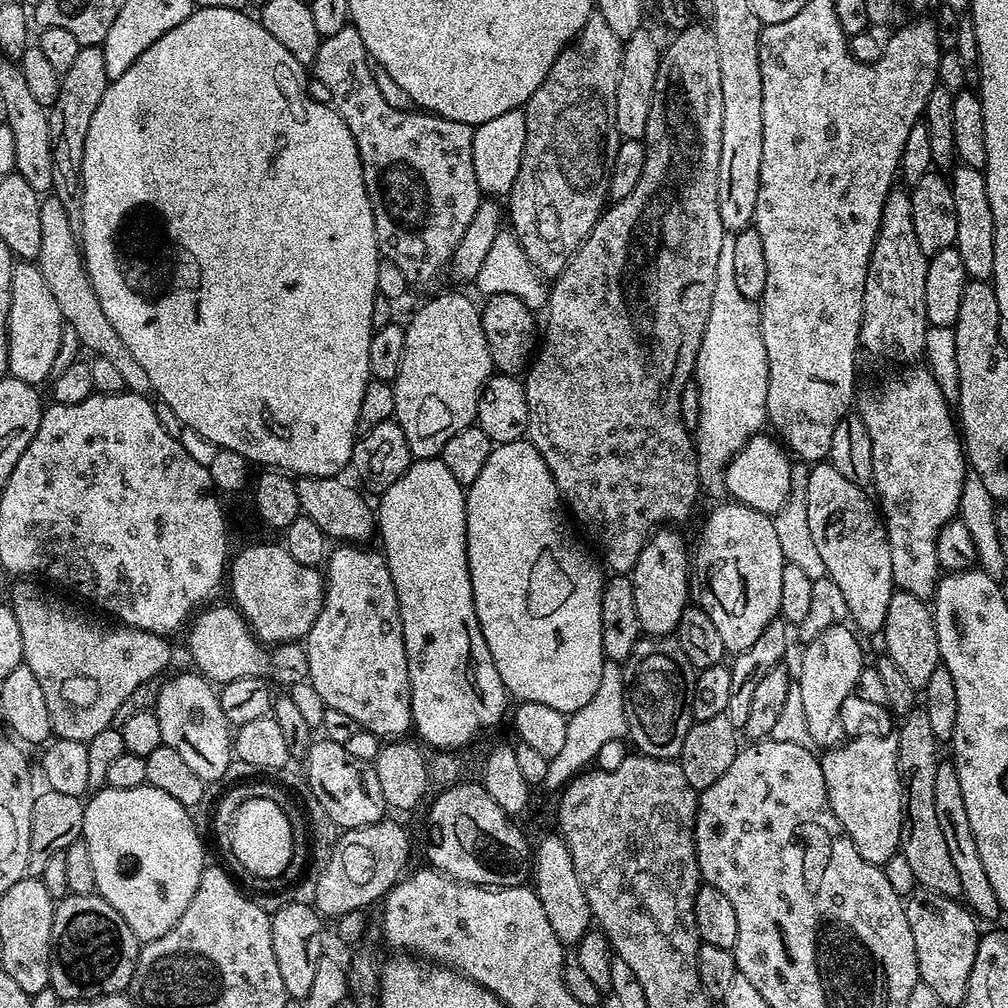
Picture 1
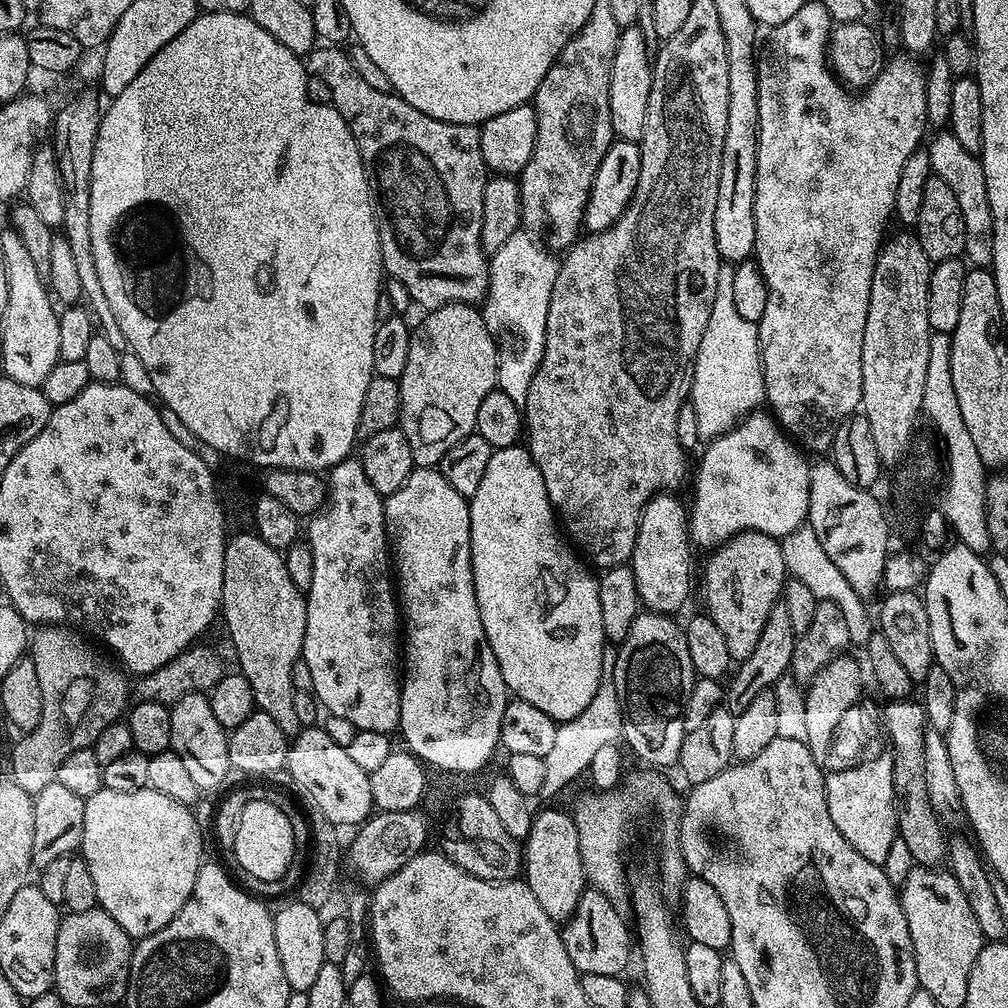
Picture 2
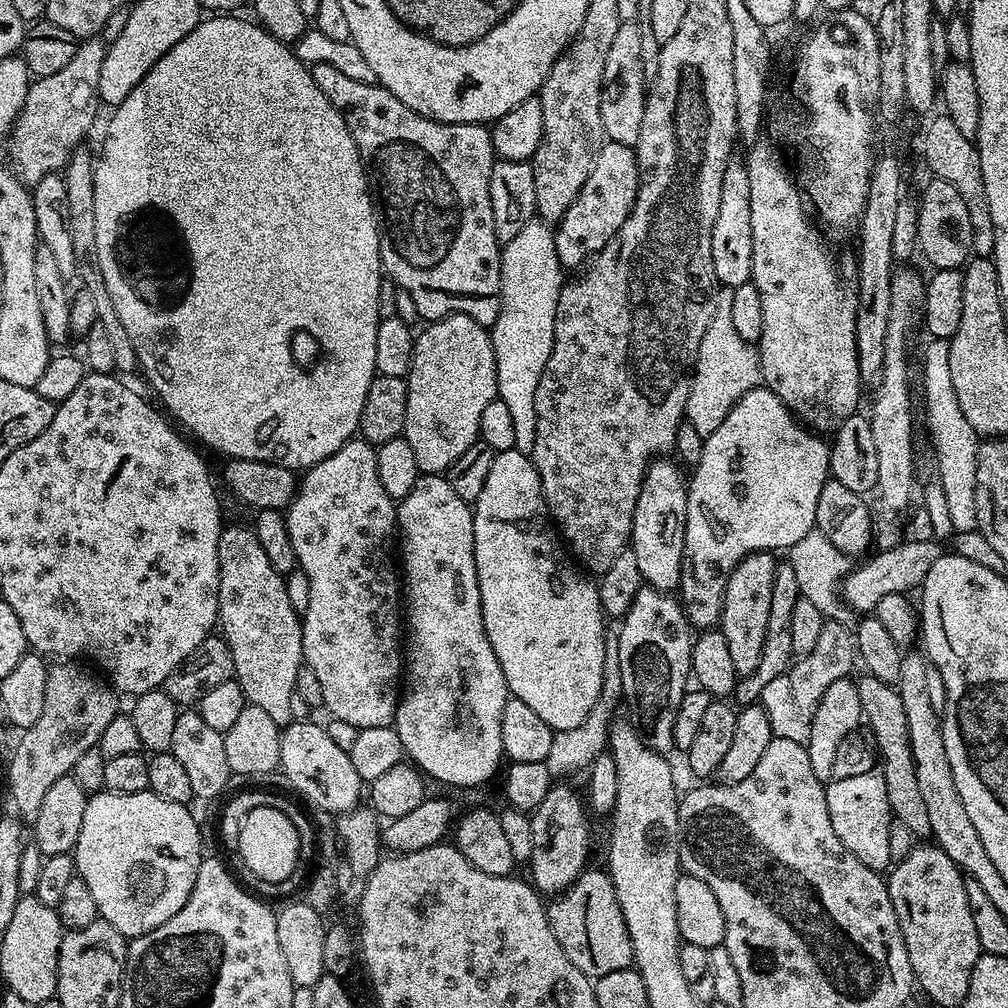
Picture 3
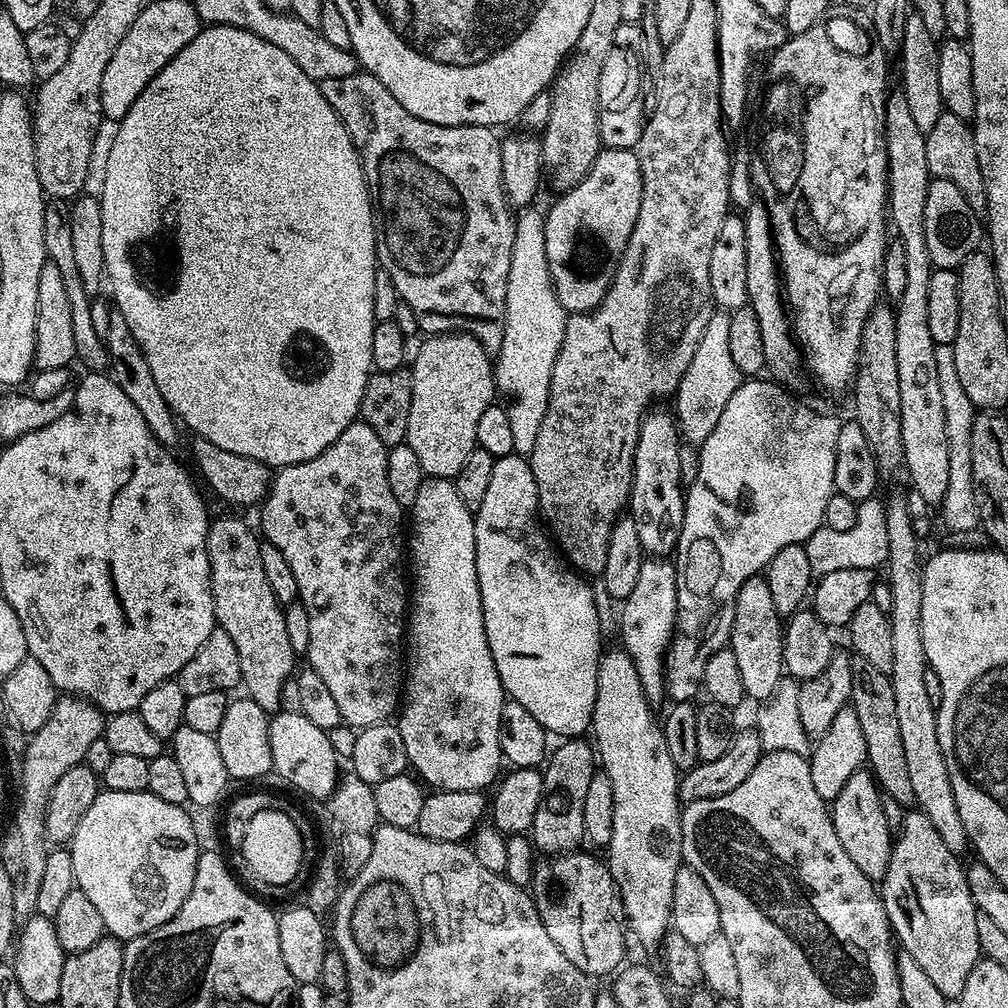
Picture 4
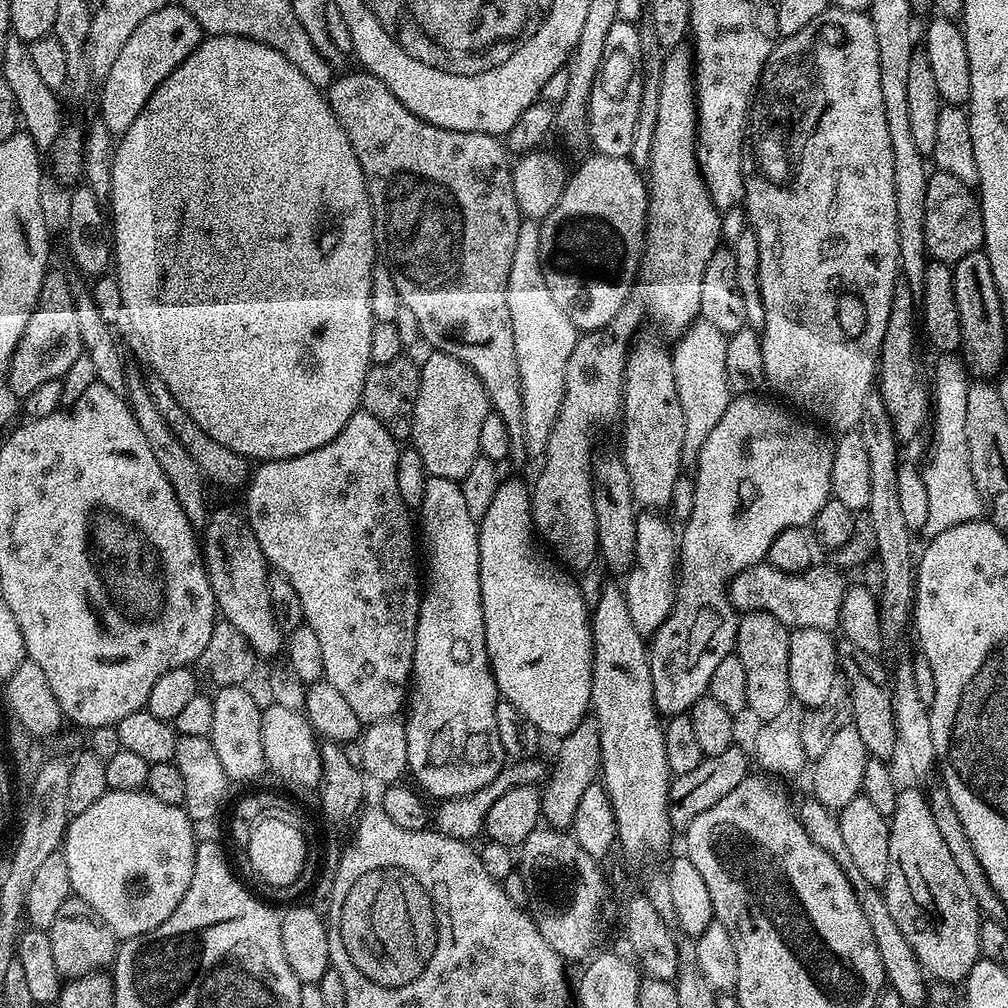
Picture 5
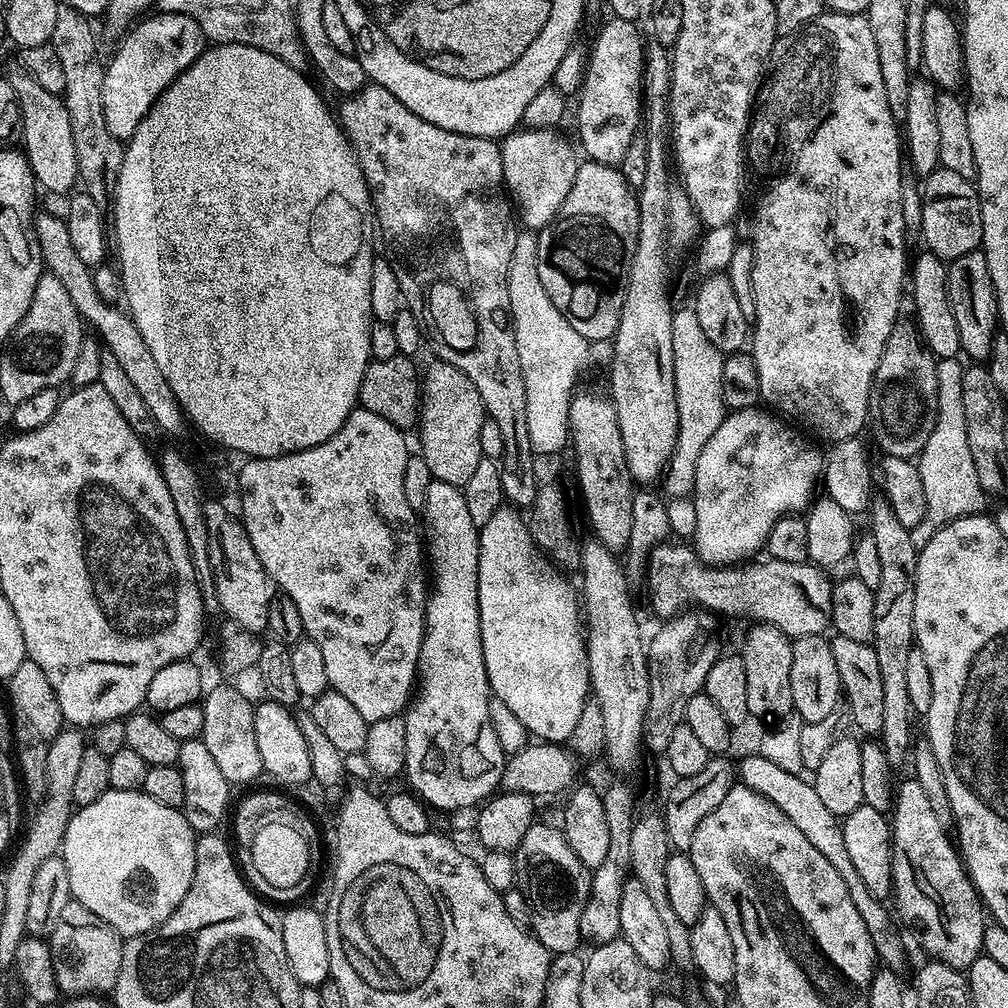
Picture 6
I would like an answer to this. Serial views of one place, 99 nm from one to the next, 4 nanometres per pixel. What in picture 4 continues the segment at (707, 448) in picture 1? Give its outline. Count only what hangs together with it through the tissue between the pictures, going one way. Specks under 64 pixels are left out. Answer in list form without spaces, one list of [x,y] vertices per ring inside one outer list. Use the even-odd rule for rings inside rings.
[[[723,310],[713,311],[710,322],[706,322],[706,330],[702,333],[702,342],[698,342],[698,350],[694,350],[694,358],[690,358],[690,366],[686,374],[682,374],[682,382],[676,387],[674,401],[674,416],[678,421],[678,431],[689,445],[699,446],[704,443],[706,438],[718,426],[718,418],[722,418],[722,410],[726,410],[726,402],[730,402],[730,394],[738,390],[742,383],[742,377],[738,366],[730,359],[730,322],[728,321],[729,313]]]

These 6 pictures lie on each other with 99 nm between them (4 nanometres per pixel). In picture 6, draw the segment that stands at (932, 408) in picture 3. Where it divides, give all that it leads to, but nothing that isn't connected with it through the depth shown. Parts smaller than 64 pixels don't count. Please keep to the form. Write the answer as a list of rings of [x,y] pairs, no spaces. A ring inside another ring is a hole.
[[[959,359],[937,360],[938,370],[938,418],[934,430],[926,441],[924,451],[918,457],[922,474],[922,490],[926,493],[926,515],[918,526],[910,529],[916,549],[922,549],[942,526],[963,516],[978,516],[985,511],[989,493],[978,482],[978,470],[974,470],[974,457],[966,439],[966,413],[962,406],[962,374],[965,365]]]

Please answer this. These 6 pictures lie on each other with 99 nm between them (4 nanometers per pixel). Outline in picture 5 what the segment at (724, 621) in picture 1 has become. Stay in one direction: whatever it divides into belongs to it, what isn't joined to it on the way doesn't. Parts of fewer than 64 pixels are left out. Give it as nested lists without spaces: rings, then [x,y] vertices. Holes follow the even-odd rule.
[[[745,612],[739,621],[734,654],[742,658],[742,667],[746,669],[747,711],[763,722],[774,718],[794,700],[790,690],[790,629],[778,622],[774,614],[765,612]]]

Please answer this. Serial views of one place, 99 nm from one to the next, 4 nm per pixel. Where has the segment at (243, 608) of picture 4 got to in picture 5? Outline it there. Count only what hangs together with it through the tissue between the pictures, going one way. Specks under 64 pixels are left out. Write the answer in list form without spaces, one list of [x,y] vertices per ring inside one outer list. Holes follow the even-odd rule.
[[[220,508],[209,515],[208,524],[202,529],[204,567],[208,570],[208,581],[214,590],[219,615],[242,632],[257,657],[276,658],[285,647],[286,636],[271,614],[268,593],[270,565],[258,546],[258,538],[254,538],[254,530],[237,512]]]

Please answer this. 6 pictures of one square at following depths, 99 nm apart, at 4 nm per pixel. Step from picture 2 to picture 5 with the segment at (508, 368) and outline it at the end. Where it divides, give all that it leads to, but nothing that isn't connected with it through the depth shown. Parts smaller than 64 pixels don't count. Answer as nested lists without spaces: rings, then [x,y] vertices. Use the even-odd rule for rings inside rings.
[[[527,218],[521,219],[518,242],[514,245],[514,259],[510,262],[508,305],[514,330],[514,354],[518,358],[522,386],[524,449],[529,458],[540,458],[543,457],[550,430],[564,401],[566,362],[570,362],[578,330],[570,318],[562,314],[562,309],[554,302],[546,286],[540,261],[540,224]]]

